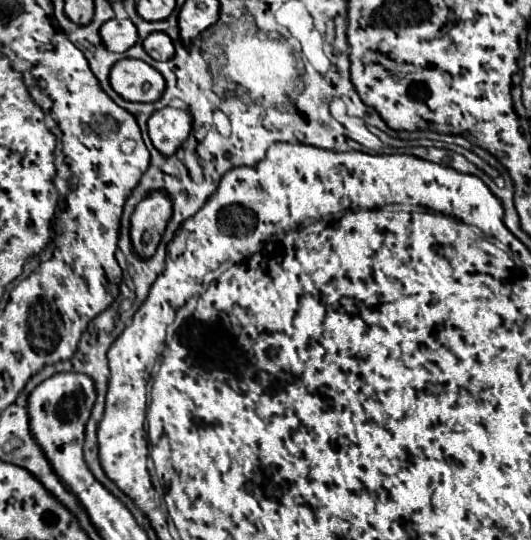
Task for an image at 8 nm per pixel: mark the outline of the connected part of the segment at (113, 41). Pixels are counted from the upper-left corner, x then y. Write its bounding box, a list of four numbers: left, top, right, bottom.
[99,19,137,53]

